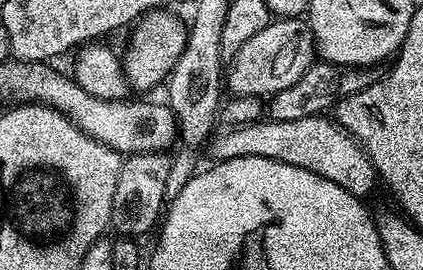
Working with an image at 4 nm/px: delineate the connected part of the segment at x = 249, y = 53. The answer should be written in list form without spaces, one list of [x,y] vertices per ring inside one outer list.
[[[278,17],[270,21],[263,32],[255,32],[235,56],[227,62],[227,90],[230,95],[255,96],[264,99],[266,96],[278,94],[283,88],[291,88],[303,72],[315,61],[313,34],[309,30],[308,21],[300,17]]]

